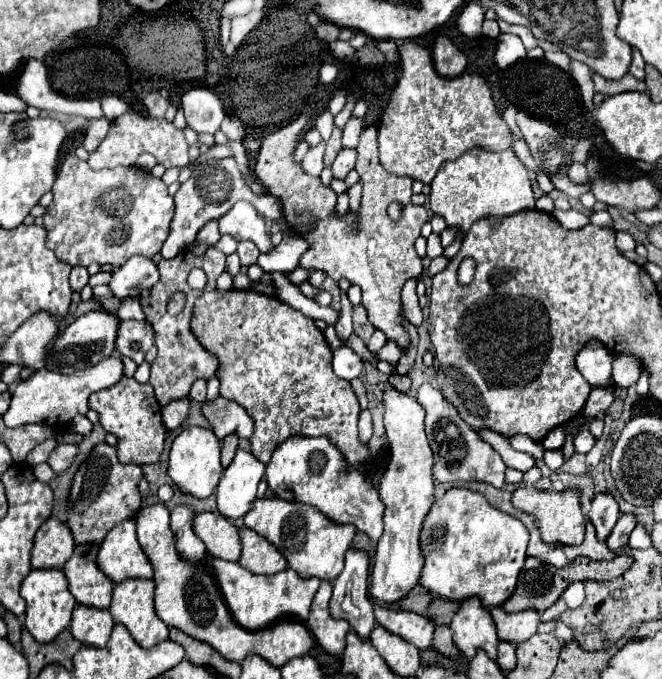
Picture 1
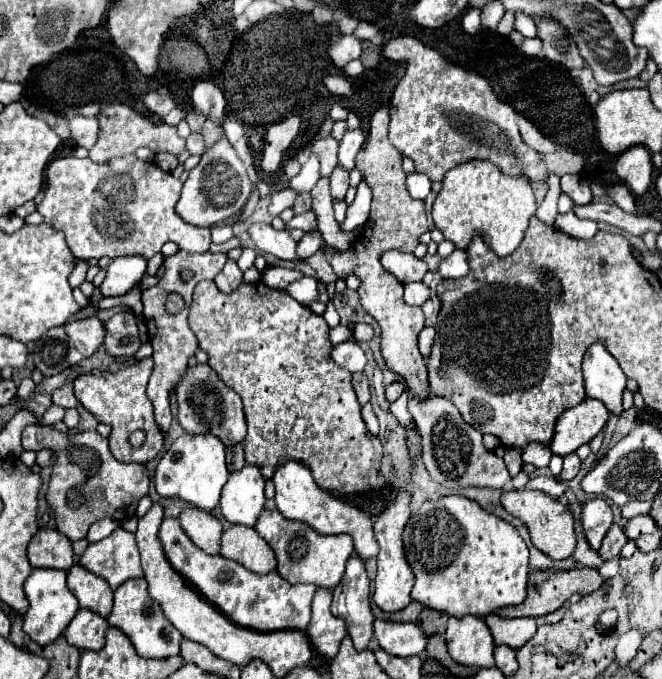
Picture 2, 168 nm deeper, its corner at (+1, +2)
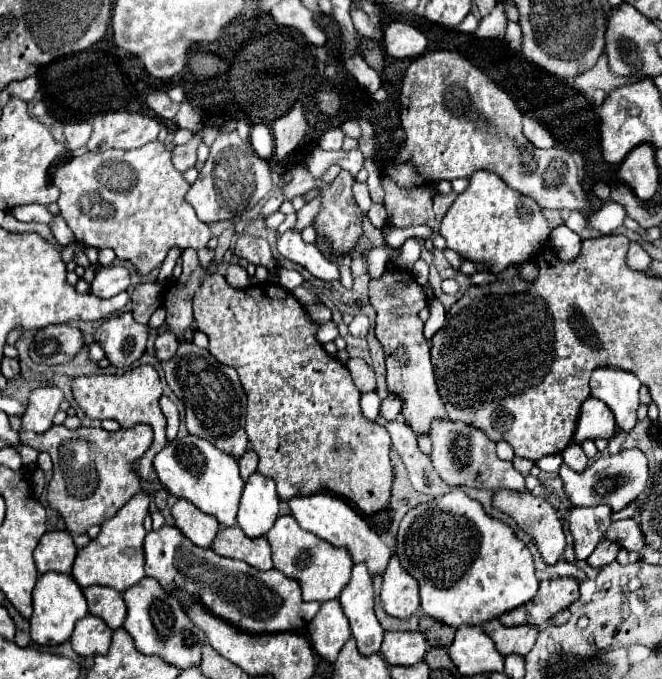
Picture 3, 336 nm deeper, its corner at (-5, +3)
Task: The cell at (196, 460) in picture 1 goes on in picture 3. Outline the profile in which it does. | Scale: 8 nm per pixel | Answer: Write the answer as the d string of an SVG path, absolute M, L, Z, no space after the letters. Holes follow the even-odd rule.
M189 434L185 438L177 438L169 442L163 448L163 452L155 456L153 466L159 476L159 482L169 494L191 500L201 512L215 516L223 526L235 524L237 504L245 482L239 476L239 466L233 456L221 452L207 440Z

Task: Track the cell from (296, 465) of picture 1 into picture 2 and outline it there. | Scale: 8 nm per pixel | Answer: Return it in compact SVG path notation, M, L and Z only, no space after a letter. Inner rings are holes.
M287 461L281 467L277 467L275 475L273 475L273 483L275 483L275 501L277 501L277 509L283 517L293 519L293 521L303 521L307 523L311 529L315 529L319 535L339 535L339 533L347 533L353 537L353 545L355 545L355 553L365 561L369 557L377 557L379 549L377 549L377 541L373 535L373 521L371 517L357 509L355 505L329 495L327 491L319 489L317 483L311 477L311 471L297 461Z

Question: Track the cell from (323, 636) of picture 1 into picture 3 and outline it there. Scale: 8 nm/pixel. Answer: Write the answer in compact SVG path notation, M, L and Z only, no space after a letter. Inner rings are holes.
M339 600L323 602L321 610L309 624L309 638L315 652L325 660L335 662L339 650L349 640L349 636L351 636L351 628L341 610Z

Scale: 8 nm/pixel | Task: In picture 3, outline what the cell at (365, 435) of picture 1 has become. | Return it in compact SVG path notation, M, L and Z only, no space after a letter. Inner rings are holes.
M375 392L363 394L361 396L361 408L363 408L363 416L371 422L379 422L379 408L381 408L381 398Z

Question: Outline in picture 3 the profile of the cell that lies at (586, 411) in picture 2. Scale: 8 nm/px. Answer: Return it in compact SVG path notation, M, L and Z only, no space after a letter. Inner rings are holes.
M587 398L581 404L581 412L577 418L577 428L573 434L573 442L581 444L585 440L609 440L615 434L613 412L609 412L607 404L601 404L597 398Z

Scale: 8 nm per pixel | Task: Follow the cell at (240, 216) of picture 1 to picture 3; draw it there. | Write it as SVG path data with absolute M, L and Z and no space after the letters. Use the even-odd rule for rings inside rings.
M287 230L281 236L277 236L277 250L283 258L301 264L307 268L313 276L321 280L339 280L340 272L335 262L327 262L323 254L317 250L315 244L307 244L301 238L301 232Z

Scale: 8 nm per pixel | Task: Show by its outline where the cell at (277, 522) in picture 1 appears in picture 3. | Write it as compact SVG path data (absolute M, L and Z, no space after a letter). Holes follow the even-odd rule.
M291 514L279 516L273 524L273 528L267 532L267 540L273 550L273 566L283 572L285 576L299 582L303 590L303 598L327 602L333 598L339 598L341 590L351 580L351 568L353 560L349 560L347 552L341 552L341 548L333 548L331 544L325 544L319 536L313 536L311 532L305 532L297 520L293 520Z

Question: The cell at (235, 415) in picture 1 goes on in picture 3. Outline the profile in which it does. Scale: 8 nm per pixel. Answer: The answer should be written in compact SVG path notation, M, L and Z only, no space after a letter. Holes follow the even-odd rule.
M181 342L177 354L163 364L165 380L173 394L185 404L185 424L189 434L197 434L209 440L219 450L239 458L247 450L247 432L245 432L245 412L247 396L241 388L237 372L221 362L217 362L209 350L201 350L195 344Z

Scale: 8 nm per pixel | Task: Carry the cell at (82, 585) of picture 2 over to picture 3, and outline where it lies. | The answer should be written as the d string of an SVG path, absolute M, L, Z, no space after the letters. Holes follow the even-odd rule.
M87 586L83 588L83 596L87 598L89 614L99 616L111 630L121 628L127 614L121 592L107 586Z

